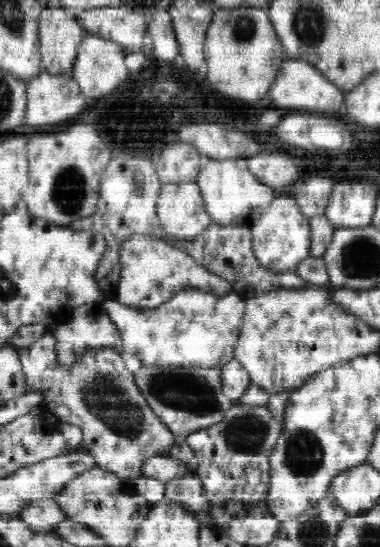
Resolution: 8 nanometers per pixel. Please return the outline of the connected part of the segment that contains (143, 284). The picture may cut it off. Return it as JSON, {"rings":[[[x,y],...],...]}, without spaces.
{"rings":[[[135,234],[121,246],[120,265],[116,302],[135,309],[158,308],[177,292],[189,287],[198,287],[199,290],[210,291],[219,296],[233,292],[230,282],[208,271],[203,265],[197,265],[192,256],[174,247],[172,241]]]}

